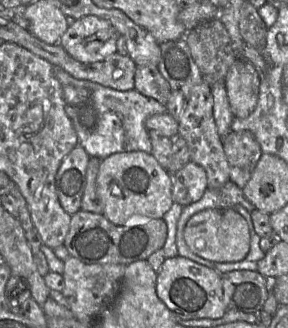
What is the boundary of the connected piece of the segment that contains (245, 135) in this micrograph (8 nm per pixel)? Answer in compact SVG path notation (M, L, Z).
M231 130L223 137L223 147L230 166L230 181L243 189L263 154L261 146L250 131Z

